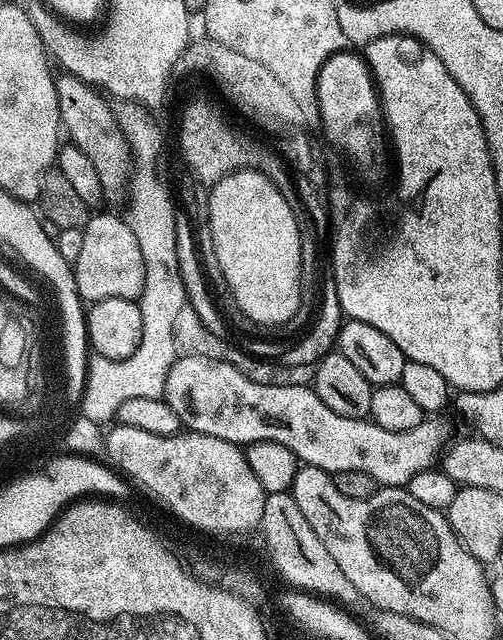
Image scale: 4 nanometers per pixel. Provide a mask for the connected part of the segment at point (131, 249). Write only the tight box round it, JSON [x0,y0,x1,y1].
[72,212,143,303]

